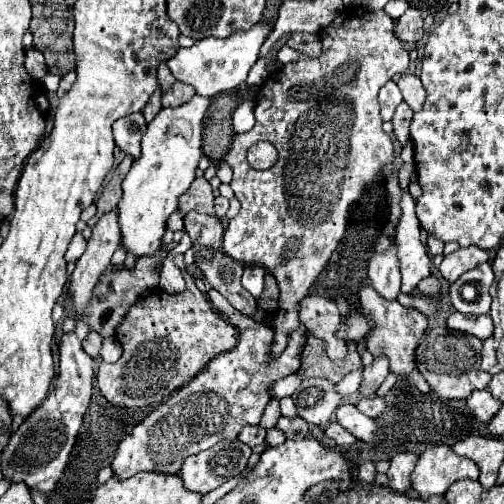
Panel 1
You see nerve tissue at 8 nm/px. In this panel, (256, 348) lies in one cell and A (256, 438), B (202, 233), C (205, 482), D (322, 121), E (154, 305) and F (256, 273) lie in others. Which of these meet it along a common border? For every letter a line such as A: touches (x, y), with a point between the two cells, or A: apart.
A: touches (245, 426)
B: touches (230, 303)
C: touches (204, 450)
D: touches (287, 339)
E: touches (216, 355)
F: apart

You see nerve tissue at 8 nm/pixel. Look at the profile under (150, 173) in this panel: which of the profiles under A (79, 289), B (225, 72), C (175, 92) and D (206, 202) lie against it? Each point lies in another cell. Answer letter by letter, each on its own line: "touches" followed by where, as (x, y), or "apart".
A: touches (119, 226)
B: touches (203, 96)
C: touches (179, 104)
D: touches (186, 191)

